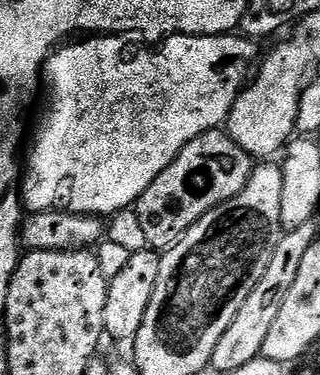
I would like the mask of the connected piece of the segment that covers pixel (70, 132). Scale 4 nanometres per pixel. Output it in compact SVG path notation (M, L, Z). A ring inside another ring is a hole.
M238 33L225 35L167 35L154 52L133 43L133 38L124 35L98 35L86 37L83 43L70 43L59 46L46 61L44 68L44 95L46 91L46 108L42 111L42 120L34 131L34 144L30 147L30 160L26 163L26 180L22 183L20 198L27 212L52 211L60 204L61 210L71 211L73 215L96 215L113 217L119 211L133 208L144 189L172 165L172 161L186 148L209 131L219 130L230 116L232 105L238 100L238 92L242 90L259 58L259 44L249 37Z

